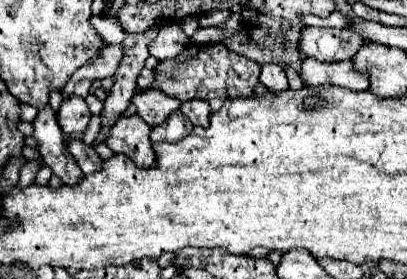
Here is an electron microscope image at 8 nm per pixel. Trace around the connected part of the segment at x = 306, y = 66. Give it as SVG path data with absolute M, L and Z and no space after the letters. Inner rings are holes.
M307 57L301 65L301 79L305 85L339 85L351 91L365 91L369 89L369 75L357 71L351 61L341 63L321 63L317 59Z

